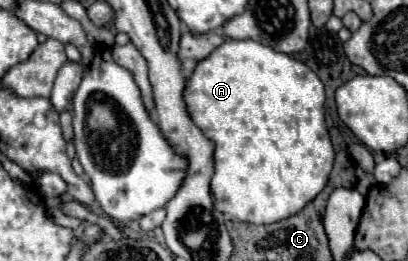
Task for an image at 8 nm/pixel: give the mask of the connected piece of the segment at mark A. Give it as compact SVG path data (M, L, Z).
M225 40L221 46L217 46L207 58L199 60L195 66L193 76L187 80L187 86L183 90L183 100L187 106L187 112L191 116L191 120L195 122L195 126L201 128L201 132L215 144L215 152L213 152L213 164L215 164L215 174L211 178L211 194L213 194L213 202L215 208L227 216L231 216L233 220L241 220L241 222L251 222L251 224L273 224L281 218L289 218L293 214L297 214L297 210L301 210L307 202L311 202L325 186L325 182L329 180L329 172L333 168L333 146L327 134L327 126L325 126L325 90L323 90L323 82L317 78L317 74L307 68L303 62L275 52L271 46L265 46L261 42L255 40Z

